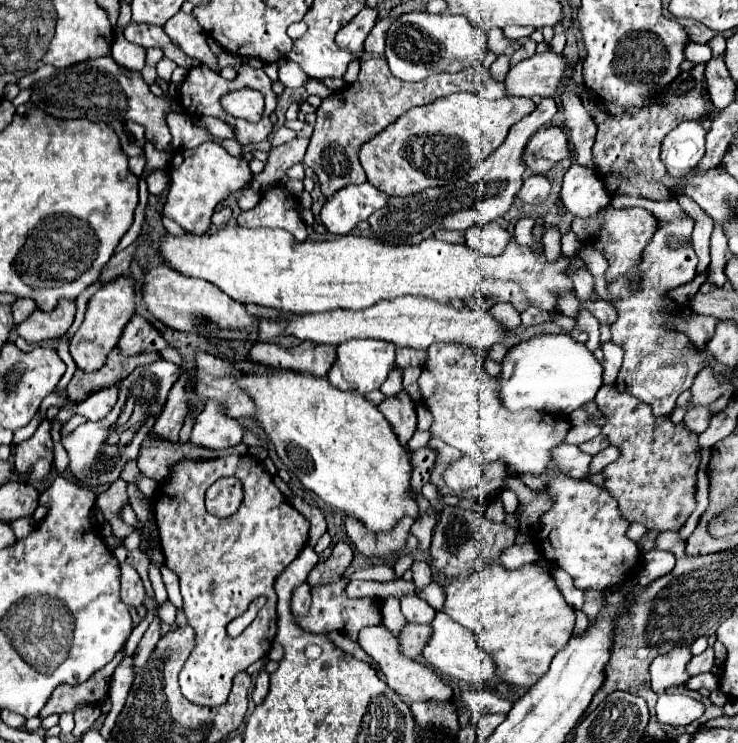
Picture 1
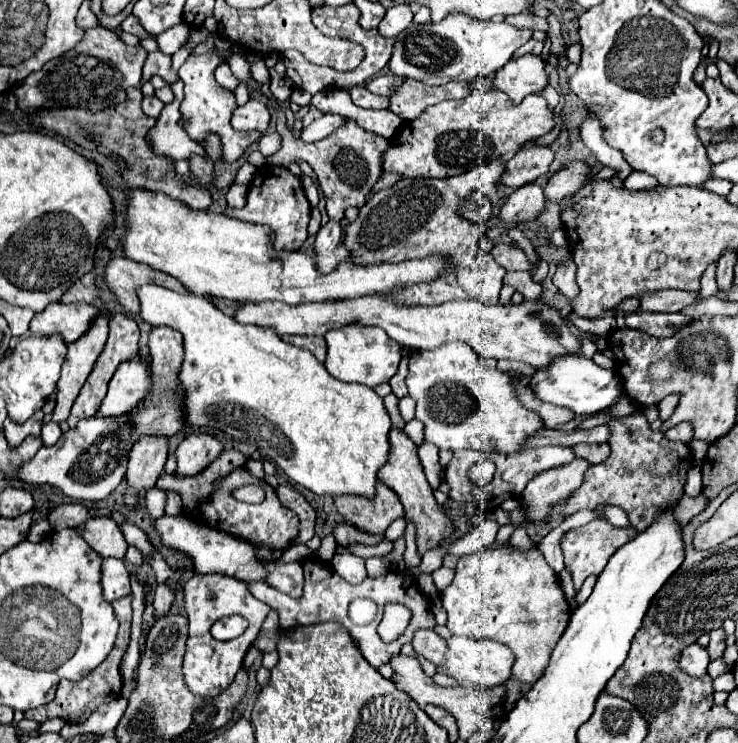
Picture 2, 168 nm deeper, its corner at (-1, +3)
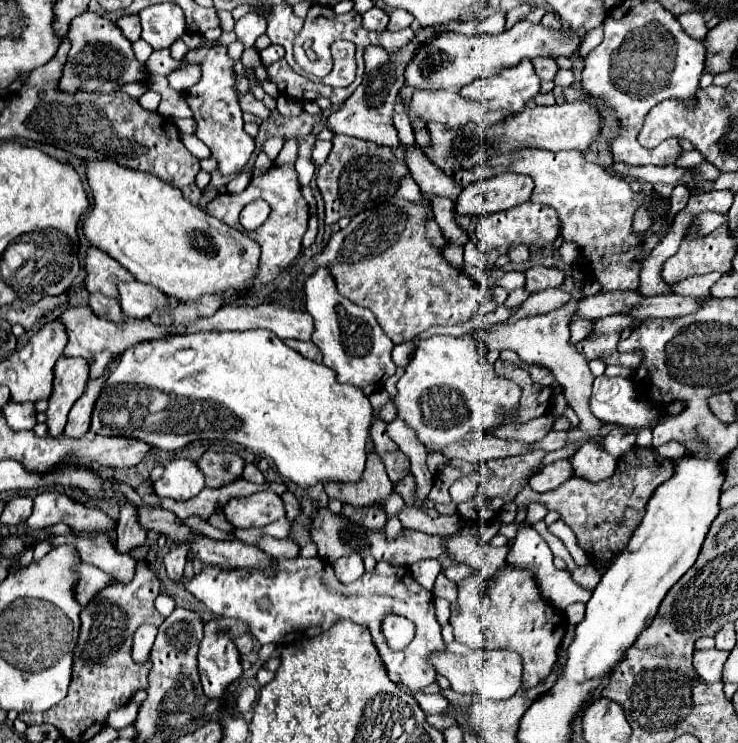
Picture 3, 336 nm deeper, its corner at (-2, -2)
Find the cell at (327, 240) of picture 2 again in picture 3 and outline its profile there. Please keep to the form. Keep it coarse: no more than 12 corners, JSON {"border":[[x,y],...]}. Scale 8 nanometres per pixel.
{"border":[[324,269],[306,311],[322,363],[372,395],[394,375],[394,343]]}

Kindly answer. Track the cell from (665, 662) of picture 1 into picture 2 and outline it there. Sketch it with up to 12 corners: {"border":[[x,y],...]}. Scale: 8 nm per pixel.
{"border":[[695,642],[677,662],[693,678],[705,676],[707,650]]}

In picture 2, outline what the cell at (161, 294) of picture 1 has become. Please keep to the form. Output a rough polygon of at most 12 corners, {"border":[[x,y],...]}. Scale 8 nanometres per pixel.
{"border":[[125,256],[113,258],[105,280],[119,304],[141,314],[137,288],[159,284],[191,294],[179,280]]}

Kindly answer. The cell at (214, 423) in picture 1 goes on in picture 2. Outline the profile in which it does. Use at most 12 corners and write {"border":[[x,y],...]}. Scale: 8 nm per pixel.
{"border":[[189,434],[175,450],[177,474],[199,474],[221,452],[215,436]]}

